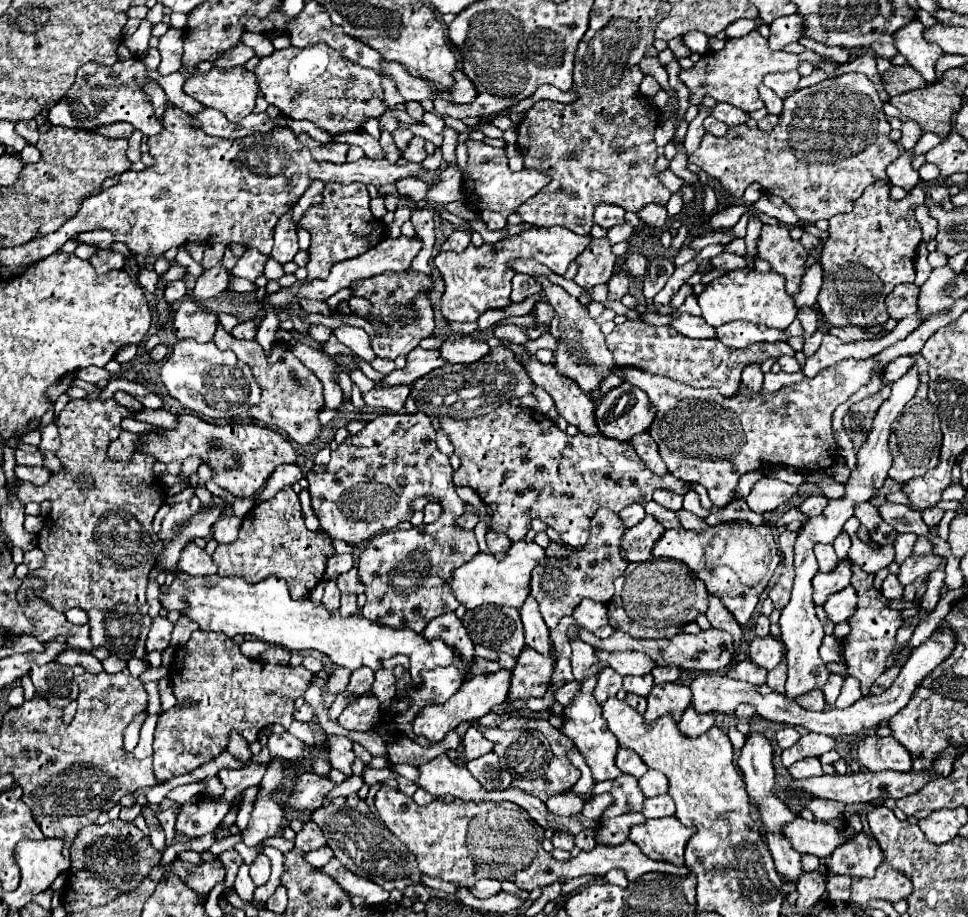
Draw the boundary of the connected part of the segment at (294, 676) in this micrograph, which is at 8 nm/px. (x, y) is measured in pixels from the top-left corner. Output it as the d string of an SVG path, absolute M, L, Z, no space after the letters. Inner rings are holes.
M197 630L183 648L175 650L169 676L173 680L177 706L163 712L155 728L153 770L159 782L189 774L213 760L213 756L225 750L233 730L251 744L267 724L281 724L307 746L315 744L311 726L293 718L293 702L305 694L313 676L305 666L265 664L243 656L239 646L229 636L223 636L223 632ZM181 702L199 702L199 706L181 708Z

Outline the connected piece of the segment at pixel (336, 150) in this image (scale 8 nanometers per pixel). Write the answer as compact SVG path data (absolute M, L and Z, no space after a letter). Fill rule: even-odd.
M299 134L299 140L311 150L313 158L317 162L321 160L327 160L327 162L345 162L345 154L349 150L349 144L339 144L339 142L327 142L327 144L321 144L317 140L313 140L309 134ZM341 146L345 146L345 150L341 150Z

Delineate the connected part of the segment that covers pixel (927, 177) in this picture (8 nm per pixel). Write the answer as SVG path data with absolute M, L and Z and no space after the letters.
M925 162L919 169L919 175L922 180L930 182L940 177L940 170L935 164Z

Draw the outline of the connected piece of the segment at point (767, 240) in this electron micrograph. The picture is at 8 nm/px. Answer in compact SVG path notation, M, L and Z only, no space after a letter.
M783 224L763 226L757 238L757 256L771 264L771 270L787 278L787 294L799 292L807 250L799 240L791 238L791 230Z

